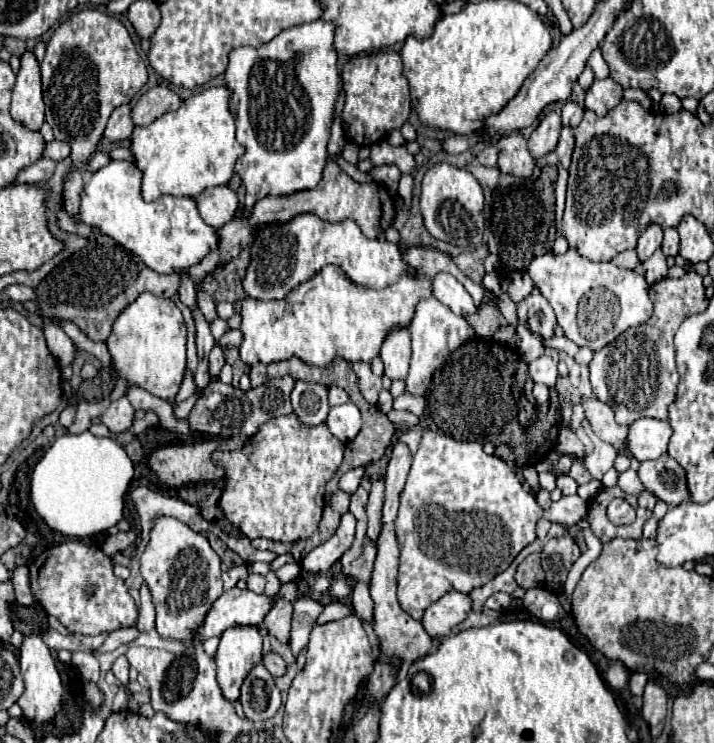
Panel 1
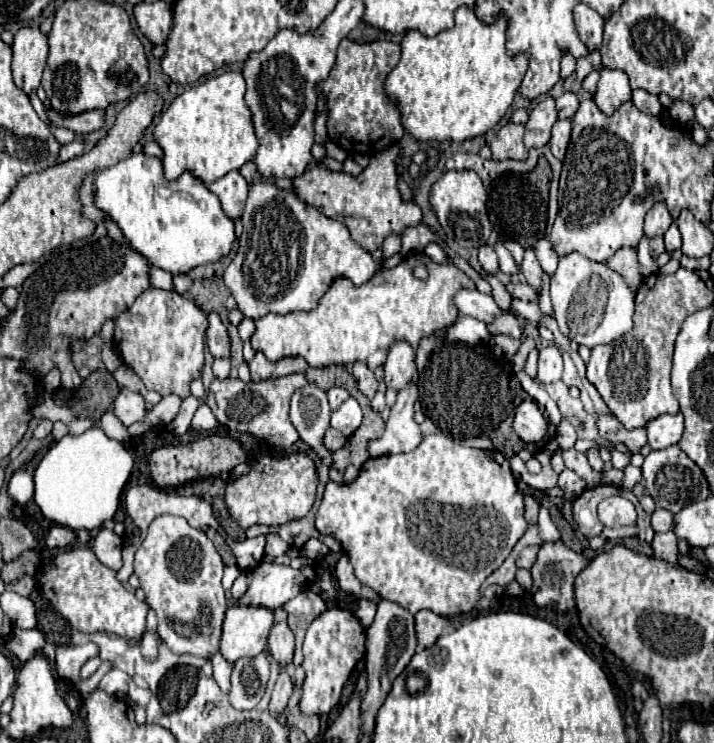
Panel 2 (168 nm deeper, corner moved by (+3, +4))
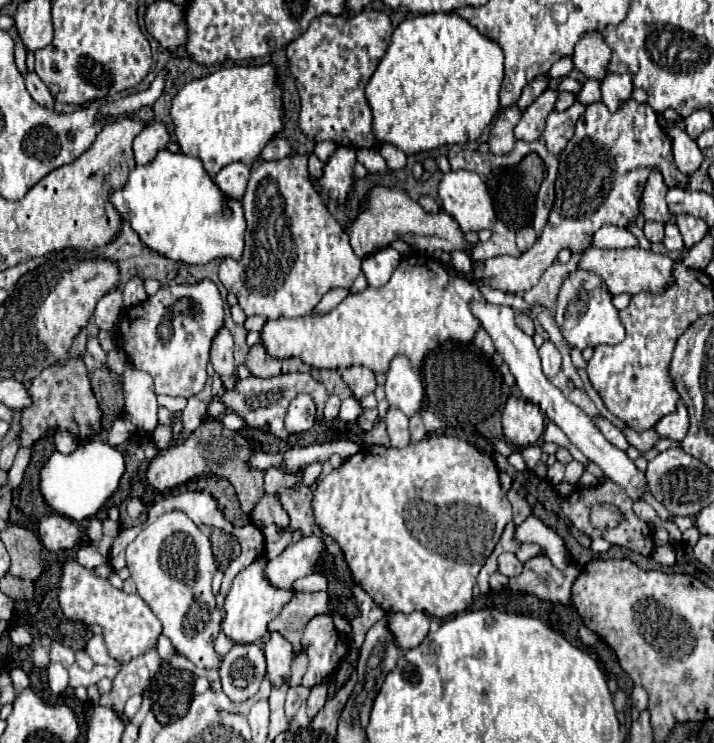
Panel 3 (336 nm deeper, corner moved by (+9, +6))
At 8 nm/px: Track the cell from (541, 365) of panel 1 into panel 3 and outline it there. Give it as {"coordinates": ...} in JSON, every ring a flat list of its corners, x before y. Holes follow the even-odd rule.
{"coordinates":[[546,340,542,346,540,346,540,358,542,358,542,370,548,378,556,376,560,372,560,366,562,366,562,356,560,352,556,350,556,346]]}

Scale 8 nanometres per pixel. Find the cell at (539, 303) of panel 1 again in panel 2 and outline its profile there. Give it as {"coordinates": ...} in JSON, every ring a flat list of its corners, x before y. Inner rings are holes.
{"coordinates":[[526,248,524,252,524,262,522,262,522,274,526,278,526,282,536,290,536,294,540,296,542,292,542,274,544,270,540,268,540,262,534,256,534,248]]}

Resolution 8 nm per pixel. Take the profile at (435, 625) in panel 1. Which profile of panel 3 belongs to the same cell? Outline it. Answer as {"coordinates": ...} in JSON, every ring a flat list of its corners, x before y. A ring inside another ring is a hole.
{"coordinates":[[390,612,388,614,388,630,392,632,396,646,404,652,410,648,416,648,428,634,430,618,424,612]]}

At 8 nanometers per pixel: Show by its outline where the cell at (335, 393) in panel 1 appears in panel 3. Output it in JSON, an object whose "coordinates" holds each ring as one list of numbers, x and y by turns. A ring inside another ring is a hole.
{"coordinates":[[332,394,332,396,328,398,328,402,326,402,324,418,326,418,326,420,334,420,334,418,338,416,338,412,340,412,340,398,338,398,336,394]]}

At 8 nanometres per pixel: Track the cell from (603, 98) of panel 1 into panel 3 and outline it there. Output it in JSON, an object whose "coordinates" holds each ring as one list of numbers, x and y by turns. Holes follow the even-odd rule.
{"coordinates":[[608,74,602,82,602,102,610,112,616,112,624,100,632,96,632,74]]}

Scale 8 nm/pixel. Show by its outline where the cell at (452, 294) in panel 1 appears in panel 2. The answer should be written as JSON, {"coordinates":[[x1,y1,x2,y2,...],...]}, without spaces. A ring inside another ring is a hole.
{"coordinates":[[456,290,454,294,454,304,458,308,460,314,464,316,472,316,476,320,482,320,482,322,492,322,502,310,496,306,494,298,488,296,488,294,482,294,478,290]]}

